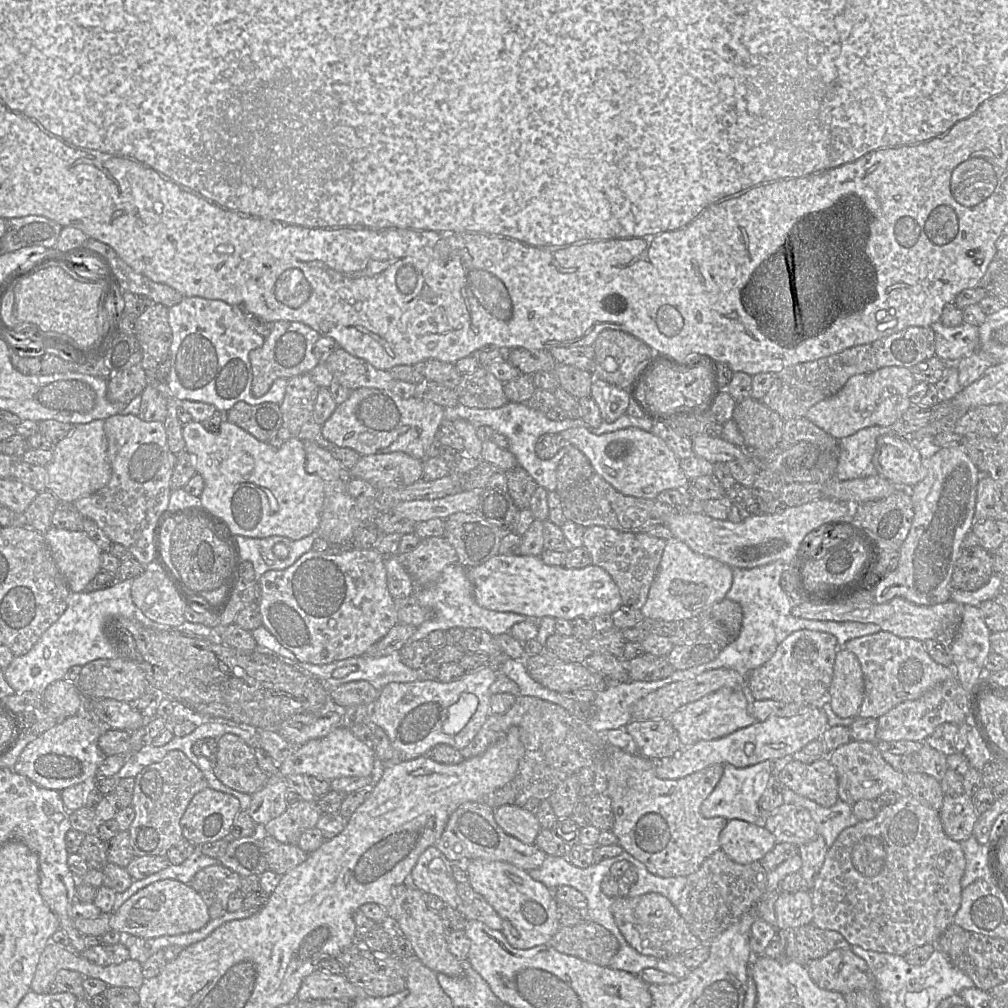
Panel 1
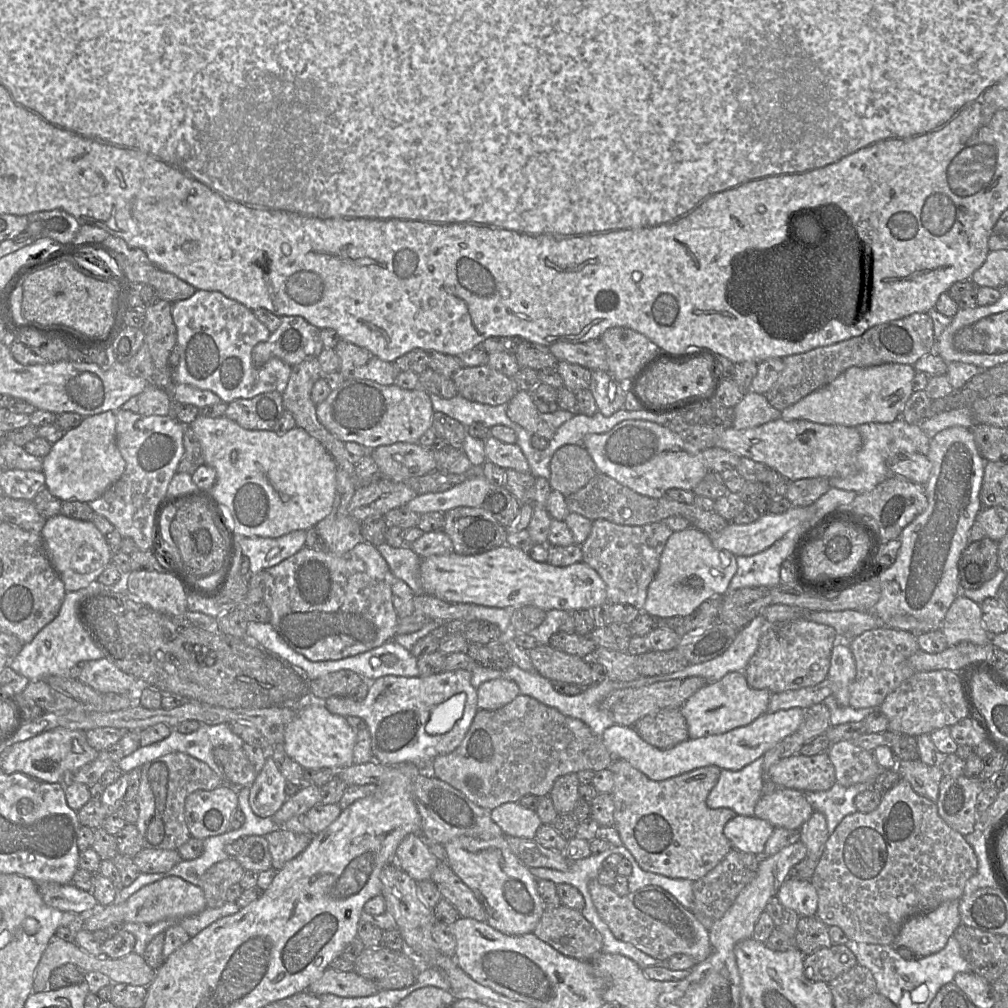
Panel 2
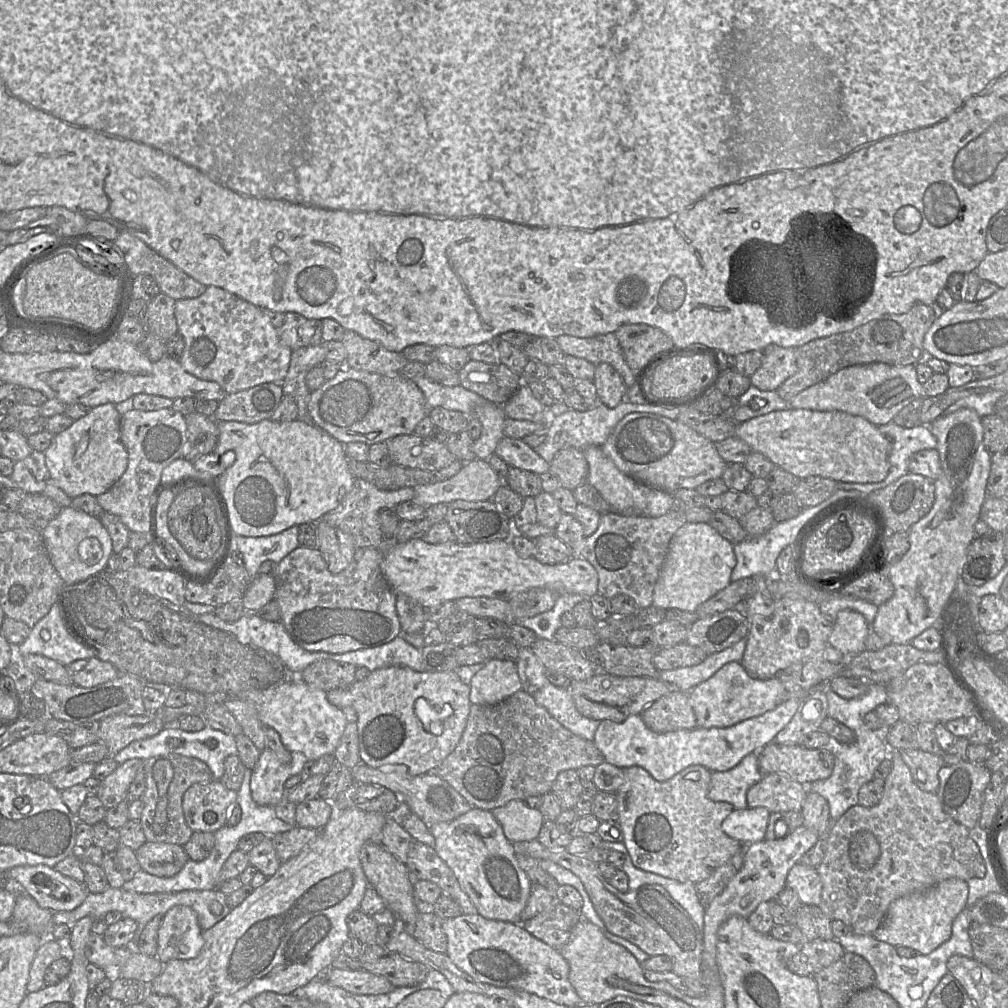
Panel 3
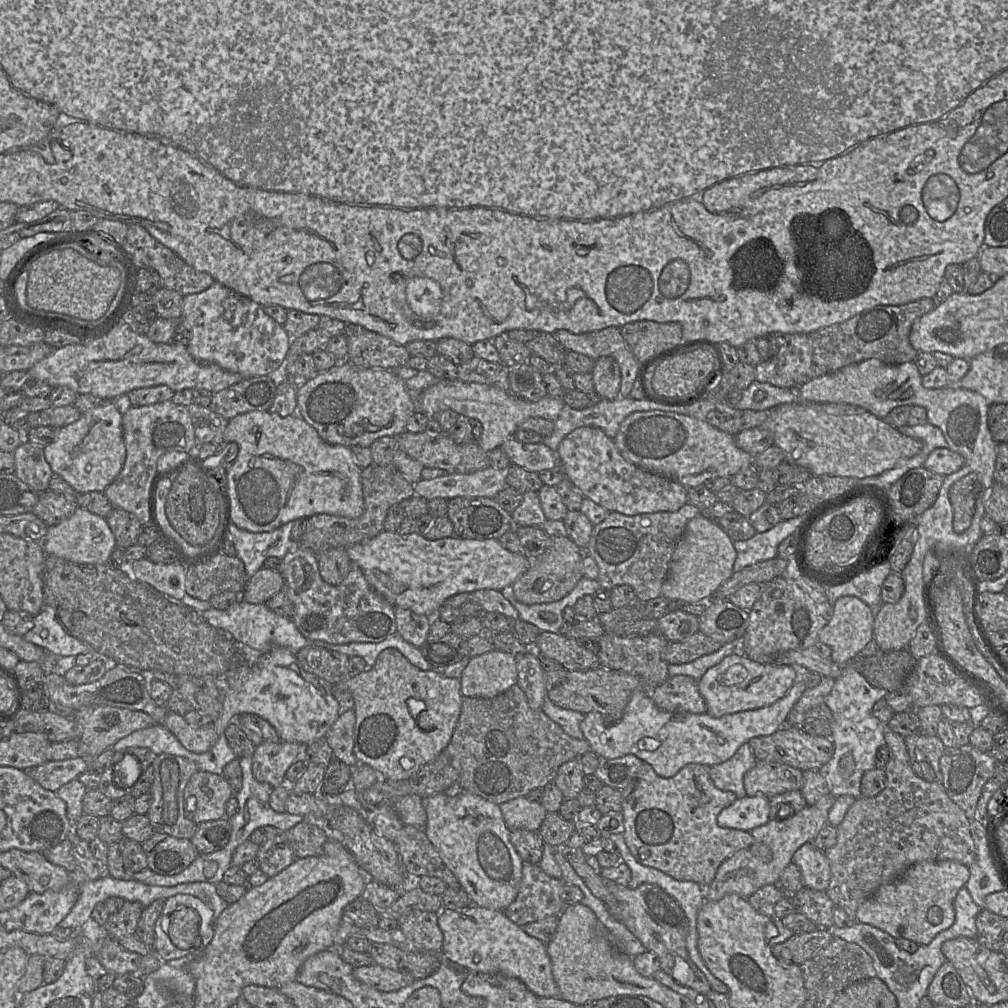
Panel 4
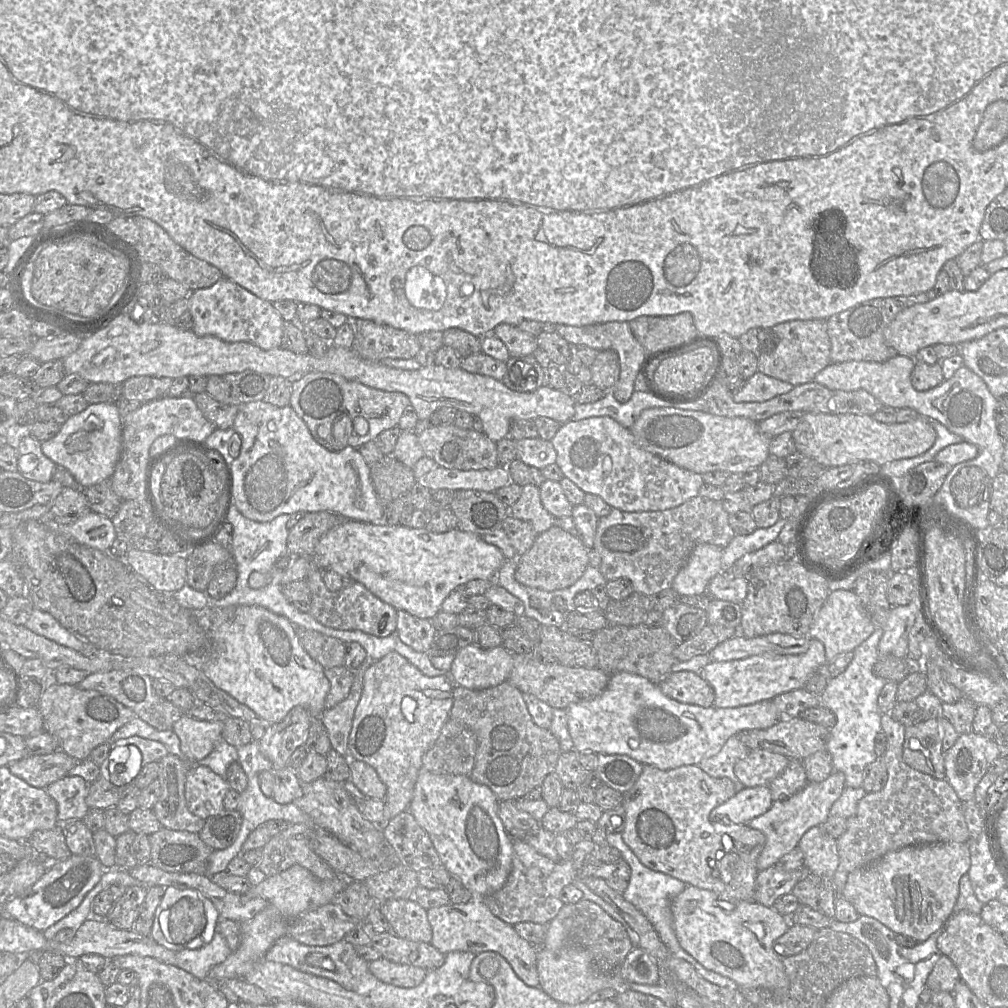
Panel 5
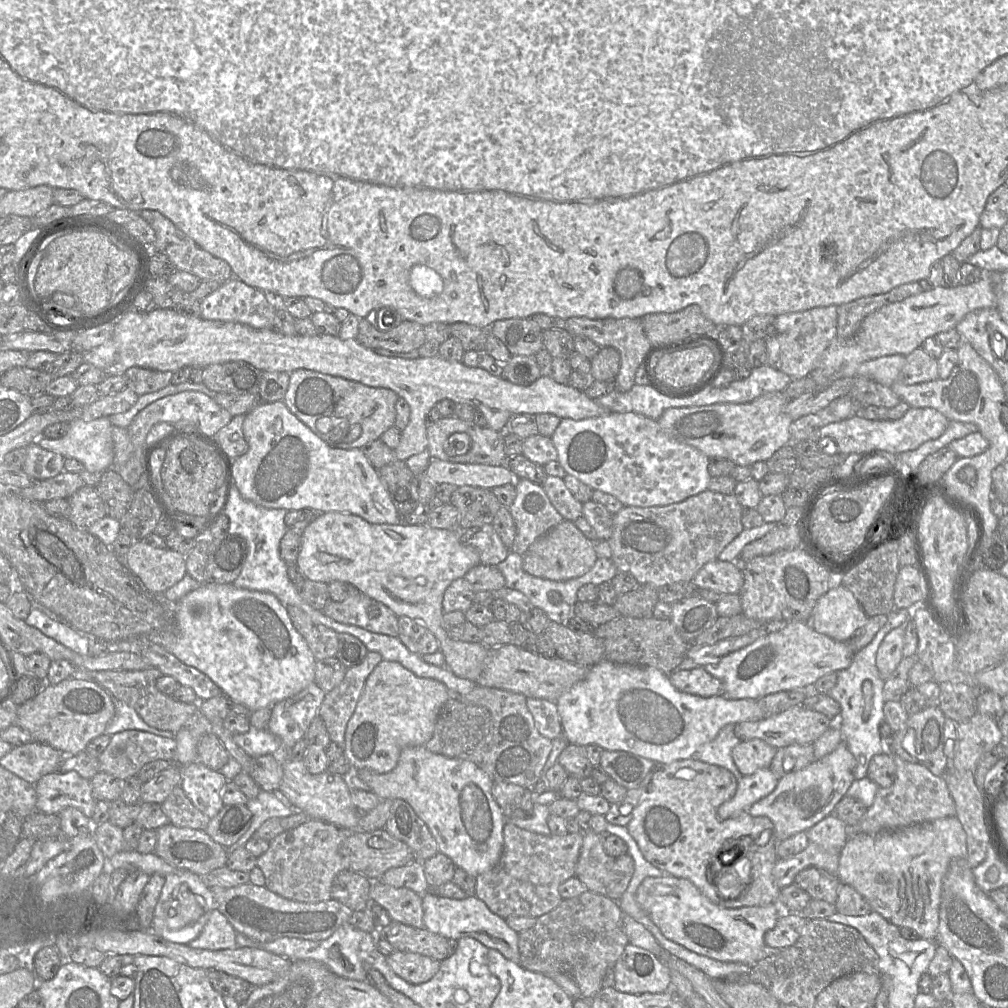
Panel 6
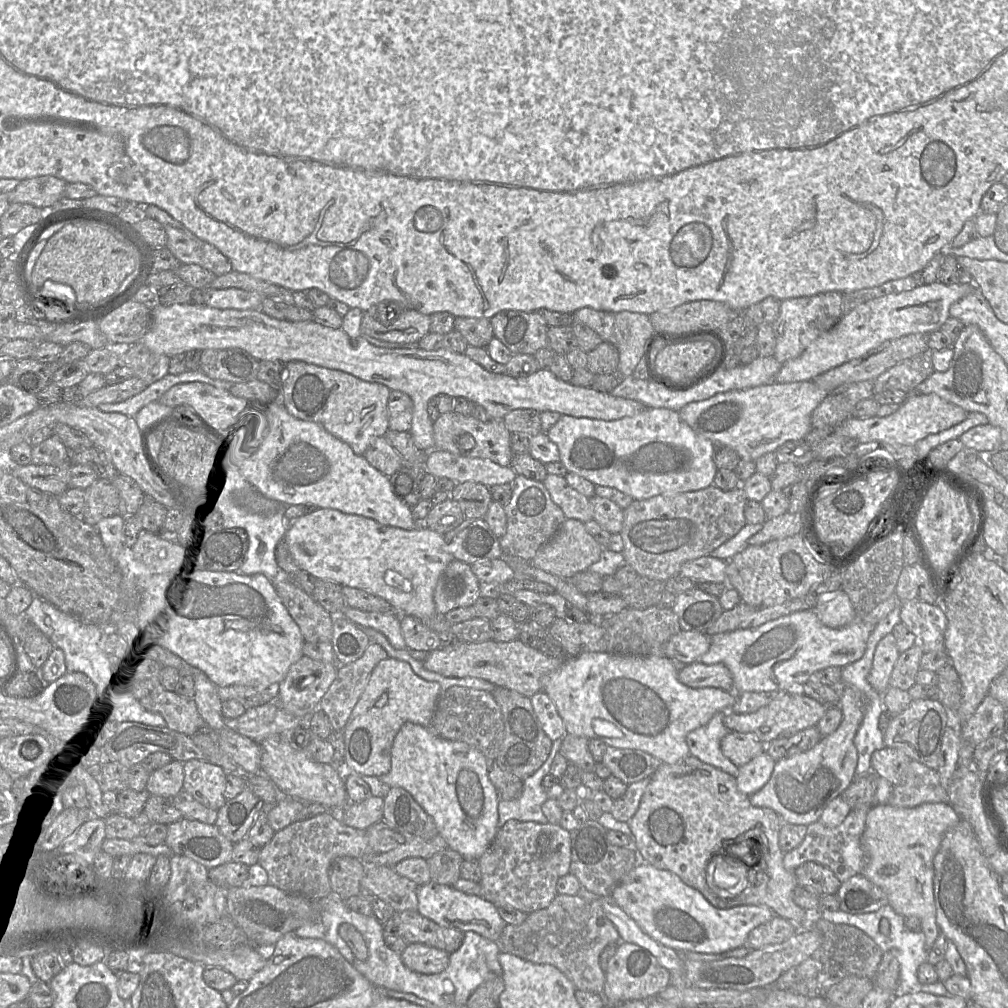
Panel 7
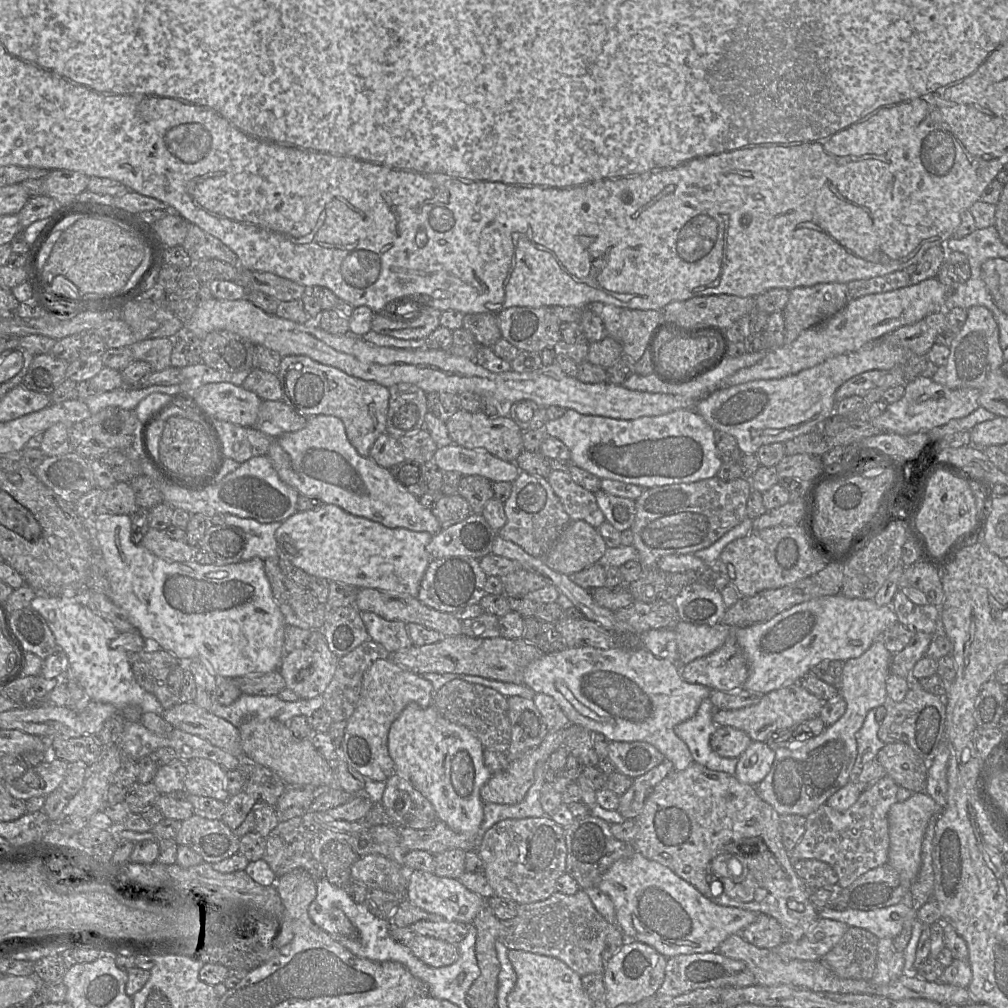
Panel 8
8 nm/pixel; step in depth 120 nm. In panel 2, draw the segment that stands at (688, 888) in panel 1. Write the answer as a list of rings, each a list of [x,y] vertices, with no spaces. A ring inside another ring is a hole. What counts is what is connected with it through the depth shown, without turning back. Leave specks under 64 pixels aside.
[[[732,849],[717,866],[693,882],[692,911],[706,929],[724,916],[739,893],[754,879],[759,860],[760,856]]]

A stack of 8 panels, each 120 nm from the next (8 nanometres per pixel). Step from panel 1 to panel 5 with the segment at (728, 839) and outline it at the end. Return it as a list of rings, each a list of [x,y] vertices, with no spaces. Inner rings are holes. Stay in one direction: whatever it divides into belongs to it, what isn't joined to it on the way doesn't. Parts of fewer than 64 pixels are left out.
[[[769,786],[744,787],[725,803],[714,808],[710,819],[722,824],[748,824],[753,818],[767,812],[772,803]]]

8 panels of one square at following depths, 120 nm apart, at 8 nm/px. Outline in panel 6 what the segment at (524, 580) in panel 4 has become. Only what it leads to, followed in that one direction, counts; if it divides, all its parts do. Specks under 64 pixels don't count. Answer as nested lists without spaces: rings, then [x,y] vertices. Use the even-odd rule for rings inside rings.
[[[564,519],[529,546],[522,556],[522,567],[525,572],[538,578],[568,581],[587,573],[594,566],[597,559],[595,542],[585,537],[573,521]]]

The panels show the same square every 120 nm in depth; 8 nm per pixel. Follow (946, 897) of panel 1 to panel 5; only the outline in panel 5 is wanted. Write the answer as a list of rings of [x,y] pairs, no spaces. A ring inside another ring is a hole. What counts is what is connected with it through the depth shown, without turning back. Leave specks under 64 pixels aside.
[[[890,713],[881,715],[881,729],[887,738],[882,759],[888,779],[882,790],[867,793],[858,802],[856,813],[847,819],[846,830],[837,839],[839,865],[832,878],[832,885],[838,895],[841,895],[851,872],[876,862],[890,851],[939,842],[967,843],[970,839],[962,801],[949,782],[917,771],[904,762],[905,728]]]

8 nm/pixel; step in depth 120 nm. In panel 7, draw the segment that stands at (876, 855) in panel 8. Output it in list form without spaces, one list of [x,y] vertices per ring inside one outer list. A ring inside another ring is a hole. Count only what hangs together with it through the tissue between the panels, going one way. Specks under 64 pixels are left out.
[[[871,804],[857,805],[846,816],[844,821],[835,827],[828,827],[820,820],[807,826],[803,842],[793,850],[784,854],[784,867],[794,872],[805,862],[817,862],[829,868],[840,882],[844,882],[856,874],[861,874],[864,867],[864,854],[860,839],[865,829],[866,817]]]

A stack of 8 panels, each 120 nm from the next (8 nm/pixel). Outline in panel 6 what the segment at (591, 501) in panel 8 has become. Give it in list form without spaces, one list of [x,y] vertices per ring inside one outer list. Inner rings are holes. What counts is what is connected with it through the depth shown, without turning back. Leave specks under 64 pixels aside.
[[[547,476],[542,487],[551,504],[565,520],[575,521],[582,516],[583,503],[573,496],[562,478]]]

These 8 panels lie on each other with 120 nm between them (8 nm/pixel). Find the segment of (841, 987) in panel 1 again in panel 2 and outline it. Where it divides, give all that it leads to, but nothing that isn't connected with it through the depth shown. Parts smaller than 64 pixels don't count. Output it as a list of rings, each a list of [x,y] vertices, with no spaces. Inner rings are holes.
[[[832,944],[804,957],[804,975],[813,982],[830,983],[857,964],[857,959],[844,944]]]

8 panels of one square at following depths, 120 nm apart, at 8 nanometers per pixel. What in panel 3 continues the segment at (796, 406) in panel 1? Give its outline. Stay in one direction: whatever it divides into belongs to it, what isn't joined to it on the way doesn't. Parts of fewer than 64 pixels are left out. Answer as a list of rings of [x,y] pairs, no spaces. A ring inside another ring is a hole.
[[[917,304],[906,313],[884,314],[851,331],[812,340],[795,349],[797,371],[776,392],[782,399],[790,401],[806,388],[852,365],[875,362],[893,366],[915,365],[926,357],[923,340],[934,320],[934,311],[930,306]]]

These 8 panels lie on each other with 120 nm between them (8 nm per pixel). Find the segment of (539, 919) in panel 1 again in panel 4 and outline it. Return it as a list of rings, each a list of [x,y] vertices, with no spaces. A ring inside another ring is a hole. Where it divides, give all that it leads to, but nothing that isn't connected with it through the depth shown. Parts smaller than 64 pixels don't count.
[[[457,785],[455,788],[422,799],[426,813],[424,832],[458,880],[460,887],[469,895],[474,905],[504,911],[517,896],[523,861],[510,842],[510,831],[504,822],[499,805],[475,794],[460,791]]]

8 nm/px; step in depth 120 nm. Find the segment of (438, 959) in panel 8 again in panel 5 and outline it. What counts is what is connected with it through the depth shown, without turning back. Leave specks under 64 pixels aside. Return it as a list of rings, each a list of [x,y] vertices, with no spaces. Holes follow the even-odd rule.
[[[383,957],[369,962],[369,970],[380,981],[402,988],[419,986],[427,974],[423,968],[395,963]]]

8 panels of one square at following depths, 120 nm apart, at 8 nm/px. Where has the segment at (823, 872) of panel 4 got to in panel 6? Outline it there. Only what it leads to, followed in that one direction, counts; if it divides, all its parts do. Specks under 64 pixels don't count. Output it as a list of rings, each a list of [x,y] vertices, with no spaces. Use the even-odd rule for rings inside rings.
[[[833,814],[828,815],[807,832],[808,840],[825,849],[843,849],[847,842],[846,824]]]

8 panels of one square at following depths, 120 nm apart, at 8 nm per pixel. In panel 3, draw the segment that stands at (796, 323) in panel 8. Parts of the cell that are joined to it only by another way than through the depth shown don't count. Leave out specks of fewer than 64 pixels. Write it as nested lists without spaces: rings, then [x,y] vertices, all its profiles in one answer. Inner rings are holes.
[[[776,344],[765,347],[761,365],[750,377],[751,384],[762,391],[776,390],[797,371],[795,349]]]

